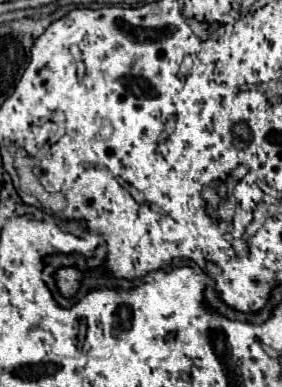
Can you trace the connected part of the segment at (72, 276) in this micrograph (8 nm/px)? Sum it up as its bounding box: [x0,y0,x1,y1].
[56,266,82,296]

